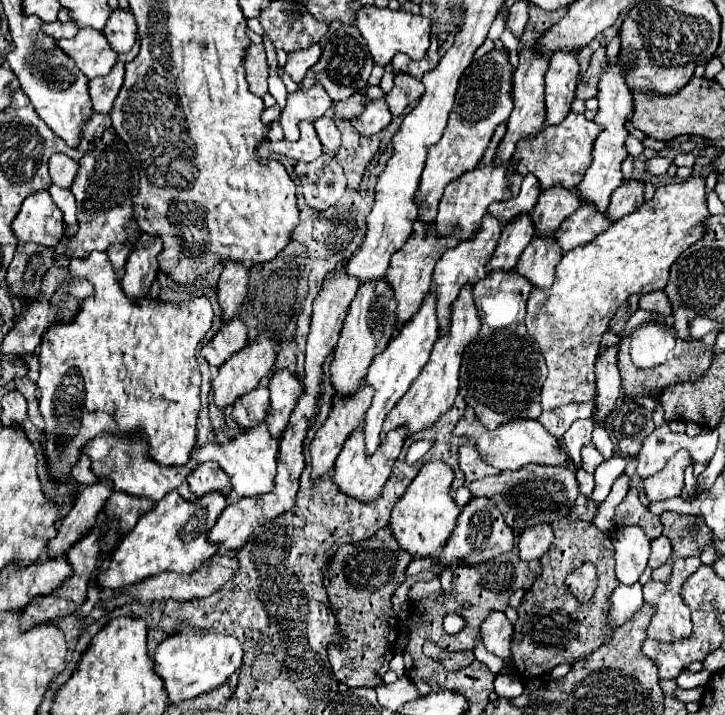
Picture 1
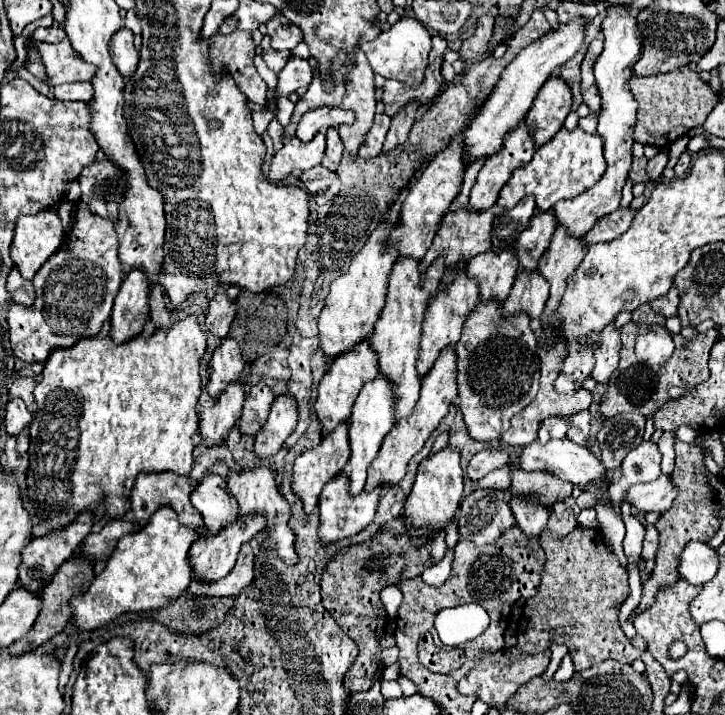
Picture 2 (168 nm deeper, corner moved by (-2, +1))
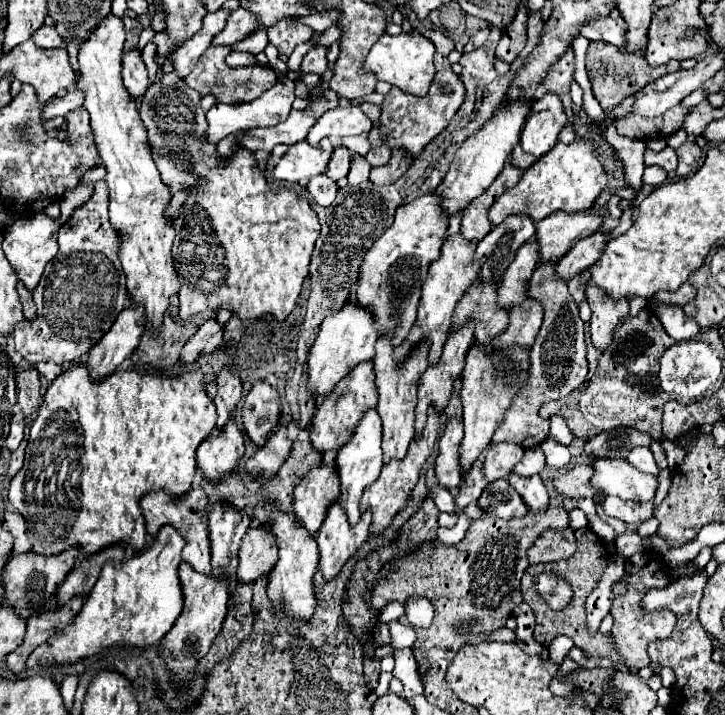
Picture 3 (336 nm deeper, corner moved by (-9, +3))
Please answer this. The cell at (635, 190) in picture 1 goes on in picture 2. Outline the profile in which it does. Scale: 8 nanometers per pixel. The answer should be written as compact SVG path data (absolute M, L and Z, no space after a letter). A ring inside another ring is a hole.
M619 208L611 214L607 214L605 218L601 218L583 238L583 246L593 246L597 242L611 242L615 238L619 238L633 222L635 210L631 208Z

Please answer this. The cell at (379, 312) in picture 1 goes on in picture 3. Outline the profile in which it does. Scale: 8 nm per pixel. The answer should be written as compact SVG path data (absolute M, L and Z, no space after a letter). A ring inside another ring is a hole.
M362 362L354 370L350 370L330 394L322 396L322 400L316 408L316 414L312 420L312 432L310 432L314 448L318 448L318 452L338 450L354 434L354 428L356 428L358 420L362 418L364 410L370 406L376 406L376 402L378 402L378 388L374 382L372 362Z

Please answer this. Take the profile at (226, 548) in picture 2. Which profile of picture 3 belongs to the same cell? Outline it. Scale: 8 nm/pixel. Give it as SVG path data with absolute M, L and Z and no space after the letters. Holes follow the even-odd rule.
M182 562L178 568L178 576L182 580L182 592L184 592L184 610L180 618L174 622L172 630L162 638L162 654L166 658L166 666L174 676L176 684L186 682L190 672L194 670L196 662L206 656L210 650L212 640L222 628L226 610L228 610L228 578L218 576L214 578L212 574L202 574L194 570L188 562Z

